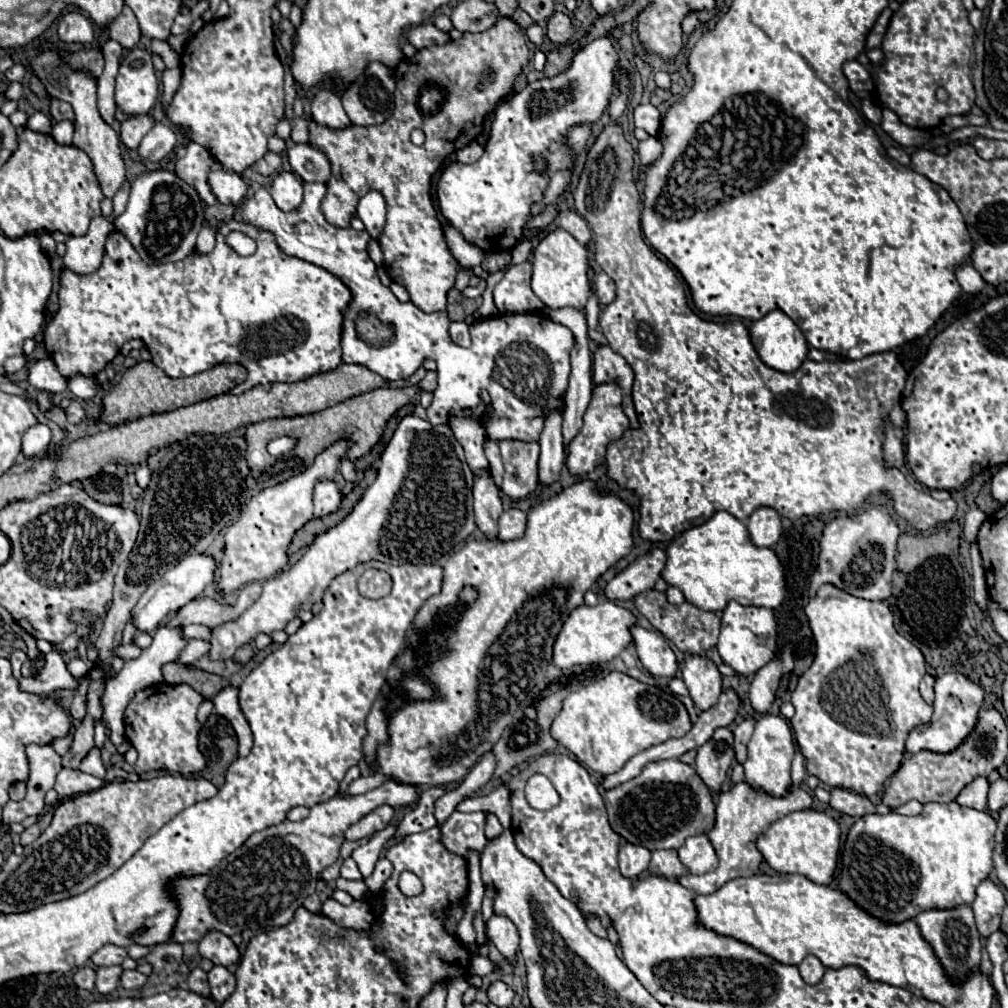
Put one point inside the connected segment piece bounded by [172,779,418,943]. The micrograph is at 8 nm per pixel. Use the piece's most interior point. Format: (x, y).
(259, 886)

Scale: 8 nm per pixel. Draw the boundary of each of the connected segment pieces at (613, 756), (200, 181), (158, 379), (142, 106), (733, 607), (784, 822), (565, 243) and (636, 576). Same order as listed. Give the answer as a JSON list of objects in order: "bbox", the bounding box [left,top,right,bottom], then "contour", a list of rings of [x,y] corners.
[{"bbox":[550,671,690,775],"contour":[[[612,671],[580,691],[570,693],[550,733],[560,745],[574,753],[582,765],[600,775],[608,775],[622,769],[636,753],[672,737],[686,735],[690,727],[686,707],[670,691],[644,685],[626,673]]]},{"bbox":[176,139,216,205],"contour":[[[192,139],[188,141],[186,155],[176,161],[176,175],[180,179],[184,179],[188,185],[192,185],[208,205],[216,203],[216,197],[212,195],[212,191],[206,183],[206,175],[212,165],[214,165],[212,155],[202,145],[194,143]]]},{"bbox":[102,361,248,425],"contour":[[[140,361],[134,367],[130,367],[124,375],[122,381],[106,393],[104,397],[104,415],[102,419],[114,425],[124,423],[126,419],[138,419],[150,413],[162,413],[162,411],[172,411],[190,403],[198,403],[202,399],[210,399],[214,395],[222,395],[230,391],[234,385],[242,383],[246,379],[248,371],[240,363],[220,363],[214,369],[208,369],[204,373],[192,375],[192,377],[182,377],[182,379],[170,379],[158,365],[152,361]]]},{"bbox":[116,49,158,115],"contour":[[[132,49],[124,55],[120,63],[120,71],[116,75],[116,105],[124,115],[144,115],[148,113],[158,99],[158,79],[152,65],[152,51]]]},{"bbox":[718,601,776,675],"contour":[[[730,601],[722,615],[722,631],[718,639],[718,653],[726,665],[736,673],[752,675],[764,667],[776,649],[776,621],[772,609],[766,607],[744,607],[736,601]]]},{"bbox":[758,811,840,885],"contour":[[[792,811],[780,821],[772,823],[766,833],[758,837],[758,849],[772,869],[778,873],[800,873],[814,883],[830,885],[840,853],[840,827],[824,811]]]},{"bbox":[532,229,592,307],"contour":[[[556,229],[548,233],[532,251],[532,267],[532,291],[546,307],[586,307],[586,301],[592,295],[588,281],[588,251],[568,231]]]},{"bbox":[604,549,666,601],"contour":[[[652,549],[640,555],[622,573],[606,583],[604,595],[610,601],[632,601],[642,591],[654,587],[654,583],[660,579],[664,563],[666,553],[662,549]]]}]

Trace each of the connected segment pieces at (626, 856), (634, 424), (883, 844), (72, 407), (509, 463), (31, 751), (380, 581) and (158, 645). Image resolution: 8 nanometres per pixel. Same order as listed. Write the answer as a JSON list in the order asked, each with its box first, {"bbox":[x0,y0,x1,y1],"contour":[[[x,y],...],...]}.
[{"bbox":[620,843,650,879],"contour":[[[626,843],[620,847],[620,873],[628,879],[636,879],[642,871],[648,869],[650,863],[650,851],[640,847],[640,845],[632,845]]]},{"bbox":[594,347,638,429],"contour":[[[598,347],[594,353],[594,383],[616,383],[622,389],[622,411],[630,419],[630,427],[638,429],[638,417],[632,405],[632,381],[634,373],[624,357],[614,353],[610,347]]]},{"bbox":[840,803,996,923],"contour":[[[926,803],[924,811],[916,817],[898,813],[864,815],[852,825],[844,843],[840,891],[848,893],[848,897],[864,911],[888,923],[914,919],[920,911],[932,907],[948,909],[960,903],[972,903],[976,897],[976,887],[994,869],[994,833],[996,821],[988,811],[962,807],[958,803]]]},{"bbox":[66,399,86,425],"contour":[[[74,399],[74,401],[66,407],[66,419],[68,419],[70,423],[78,425],[78,423],[82,423],[82,421],[84,421],[84,417],[86,417],[84,407],[80,405],[80,401],[78,401],[78,399]]]},{"bbox":[498,441,540,501],"contour":[[[500,441],[498,447],[504,463],[502,491],[510,499],[520,501],[538,487],[540,445],[522,441]]]},{"bbox":[2,745,60,823],"contour":[[[30,745],[26,747],[26,757],[30,763],[30,775],[26,779],[26,797],[22,801],[8,801],[2,811],[2,821],[20,823],[28,815],[40,815],[44,811],[44,795],[54,787],[54,779],[60,765],[60,755],[52,745]]]},{"bbox":[358,569,392,599],"contour":[[[368,569],[358,579],[358,591],[368,599],[386,597],[390,593],[390,589],[392,589],[392,579],[390,579],[390,575],[386,571]]]},{"bbox":[100,623,188,747],"contour":[[[162,623],[154,637],[152,637],[152,645],[148,649],[142,649],[142,653],[136,657],[136,659],[130,659],[124,663],[122,671],[108,679],[104,683],[104,693],[100,697],[100,703],[102,703],[102,721],[108,729],[108,739],[118,747],[122,741],[124,741],[124,709],[128,707],[128,703],[132,701],[132,697],[140,691],[140,689],[146,689],[146,687],[152,687],[152,685],[158,685],[162,683],[162,665],[164,663],[172,663],[172,661],[178,661],[182,649],[188,645],[188,639],[182,635],[182,627],[170,627],[168,623]]]}]

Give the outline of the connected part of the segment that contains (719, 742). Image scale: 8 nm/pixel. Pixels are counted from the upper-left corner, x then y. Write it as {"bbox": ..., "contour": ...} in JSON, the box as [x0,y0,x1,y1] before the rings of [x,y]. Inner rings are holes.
{"bbox":[696,727,734,793],"contour":[[[722,727],[716,729],[714,737],[698,747],[696,755],[696,773],[706,783],[706,787],[714,793],[722,791],[722,785],[726,783],[728,769],[732,767],[734,759],[734,739],[732,731]]]}

